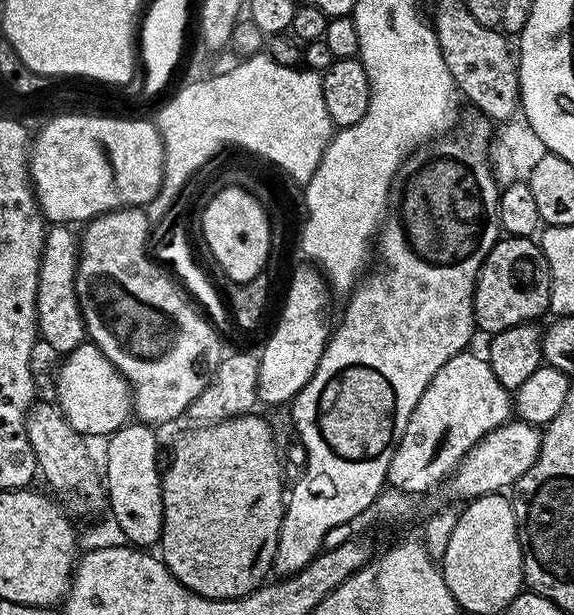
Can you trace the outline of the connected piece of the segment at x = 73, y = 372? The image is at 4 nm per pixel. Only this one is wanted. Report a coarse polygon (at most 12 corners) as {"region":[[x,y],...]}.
{"region":[[96,345],[62,361],[54,400],[75,433],[132,420],[131,386]]}

